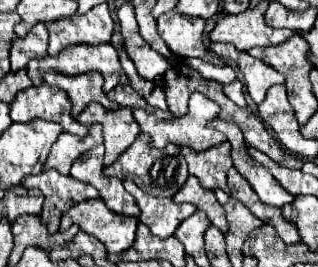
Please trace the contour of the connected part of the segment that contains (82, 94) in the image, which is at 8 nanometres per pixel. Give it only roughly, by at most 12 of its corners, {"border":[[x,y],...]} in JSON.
{"border":[[48,70],[44,82],[56,84],[72,100],[76,118],[90,102],[108,110],[120,104],[102,90],[102,74],[92,70],[64,76]]}

